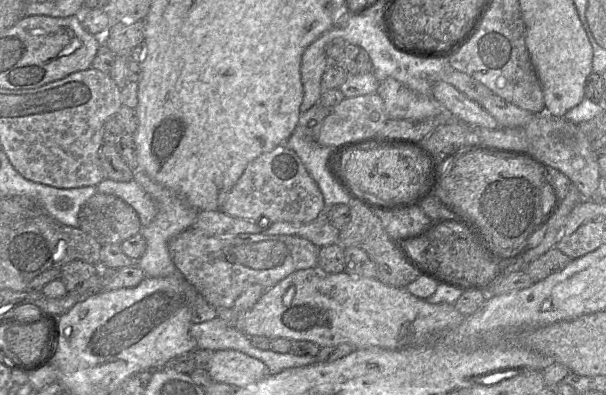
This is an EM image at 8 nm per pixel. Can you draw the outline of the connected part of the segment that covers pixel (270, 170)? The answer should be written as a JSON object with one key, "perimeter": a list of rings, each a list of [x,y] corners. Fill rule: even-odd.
{"perimeter":[[[280,144],[246,166],[237,183],[223,199],[219,210],[250,221],[306,224],[316,219],[326,208],[318,185],[297,153],[285,144]]]}

